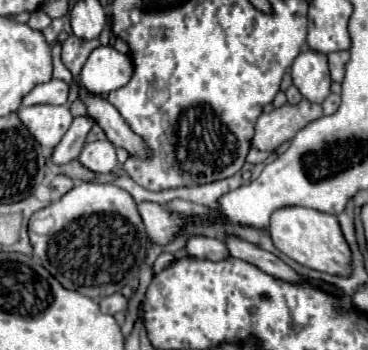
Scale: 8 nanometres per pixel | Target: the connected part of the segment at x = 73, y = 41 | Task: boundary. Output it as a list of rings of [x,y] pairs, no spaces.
[[[69,35],[65,41],[63,41],[63,53],[61,53],[61,61],[63,65],[73,73],[73,83],[69,85],[69,99],[67,103],[73,103],[77,99],[77,83],[79,83],[79,73],[81,73],[81,67],[85,65],[87,57],[91,55],[93,49],[97,49],[101,43],[99,39],[91,39],[91,41],[85,41],[85,39],[79,39],[75,35]]]

